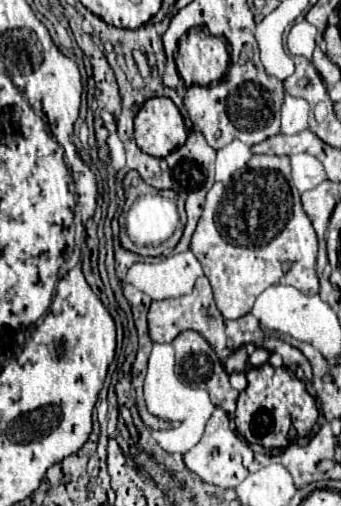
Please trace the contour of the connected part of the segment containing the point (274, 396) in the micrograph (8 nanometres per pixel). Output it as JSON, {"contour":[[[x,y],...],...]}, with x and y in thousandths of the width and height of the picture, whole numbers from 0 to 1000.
{"contour":[[[792,717],[768,725],[727,729],[727,765],[698,785],[698,808],[686,820],[692,852],[733,875],[762,879],[774,887],[839,887],[850,875],[897,864],[927,828],[933,828],[933,800],[921,785],[897,773],[897,761],[856,741],[839,725],[804,729]]]}

